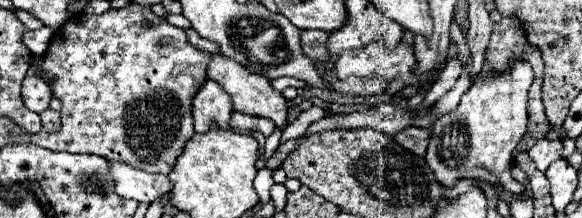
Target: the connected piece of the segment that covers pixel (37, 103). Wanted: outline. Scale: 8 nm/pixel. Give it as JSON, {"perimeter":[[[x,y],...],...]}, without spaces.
{"perimeter":[[[37,62],[31,64],[31,68],[27,70],[27,76],[23,78],[23,92],[21,92],[21,96],[23,96],[23,104],[29,110],[37,112],[37,114],[41,114],[43,110],[49,108],[49,102],[51,102],[53,94],[51,94],[49,84],[39,76]]]}

